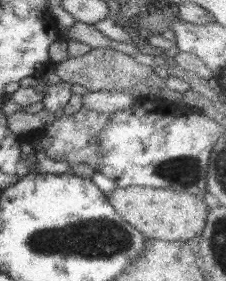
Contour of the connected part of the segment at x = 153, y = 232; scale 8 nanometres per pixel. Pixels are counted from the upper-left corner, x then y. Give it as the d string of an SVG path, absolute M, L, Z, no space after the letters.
M116 187L108 192L107 199L118 214L137 228L148 239L186 241L201 234L210 208L200 195L176 192L166 188Z

